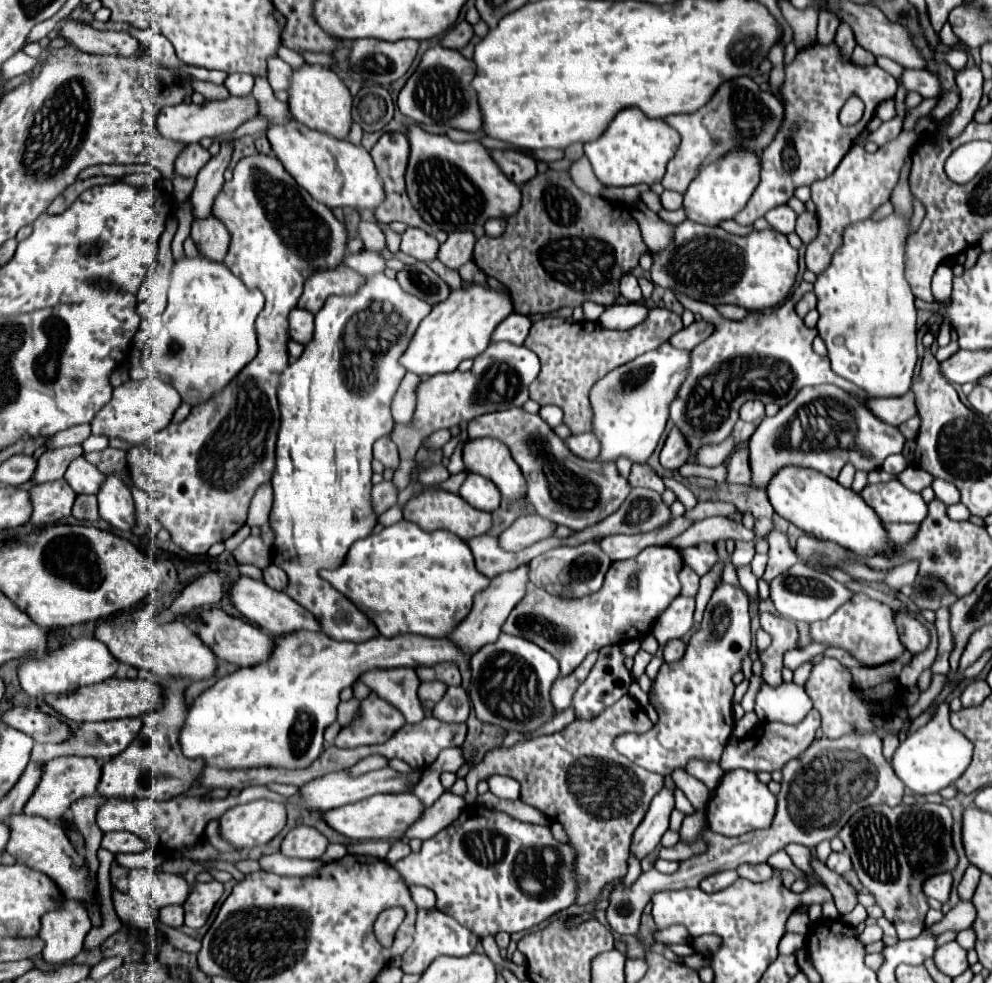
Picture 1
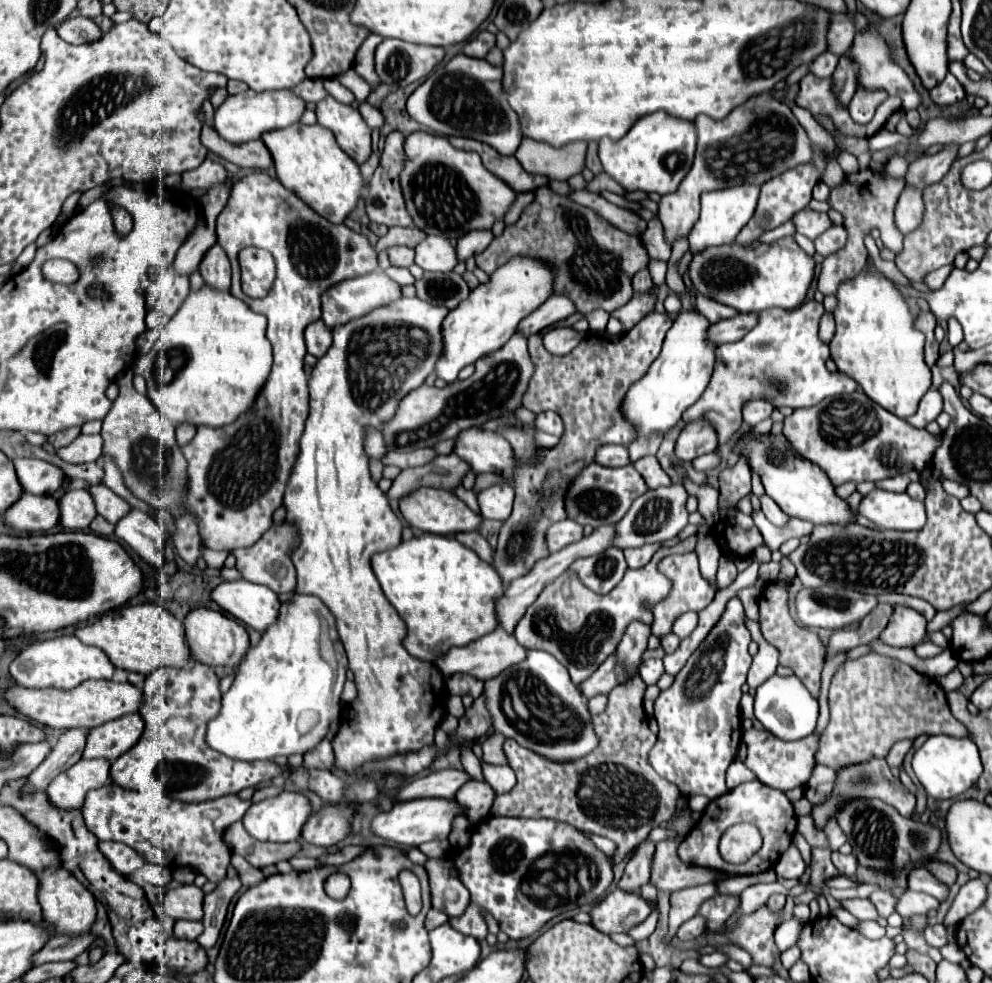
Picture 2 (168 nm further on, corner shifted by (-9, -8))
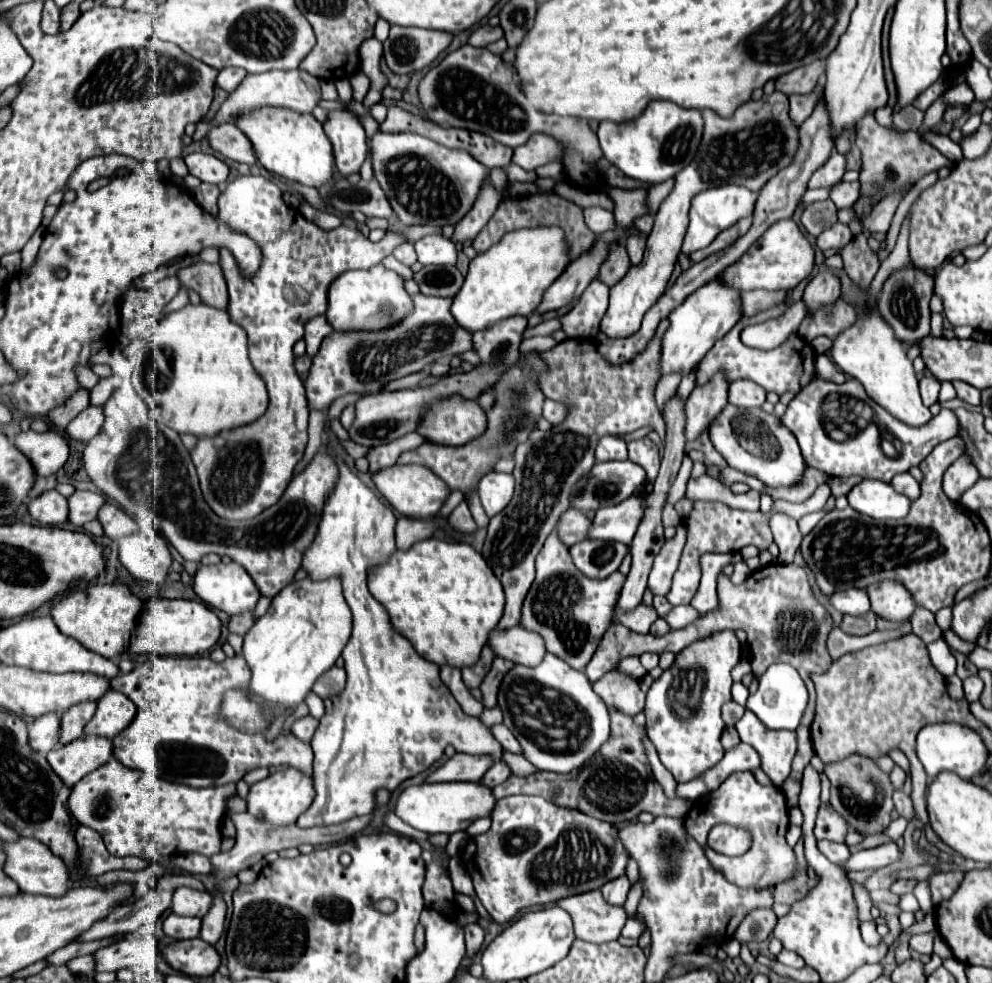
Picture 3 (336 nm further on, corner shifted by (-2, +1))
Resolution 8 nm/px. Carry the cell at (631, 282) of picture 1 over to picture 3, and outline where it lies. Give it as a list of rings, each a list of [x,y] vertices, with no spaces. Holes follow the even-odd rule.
[[[635,233],[635,235],[629,235],[625,239],[625,249],[629,253],[629,259],[633,265],[639,263],[639,259],[643,259],[643,251],[645,251],[645,235],[643,233]]]

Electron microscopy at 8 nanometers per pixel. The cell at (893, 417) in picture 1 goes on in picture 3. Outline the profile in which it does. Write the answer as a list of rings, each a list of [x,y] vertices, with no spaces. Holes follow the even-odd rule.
[[[923,377],[923,379],[919,381],[919,391],[921,391],[923,405],[931,407],[931,405],[937,401],[939,387],[941,387],[941,381],[939,381],[939,379],[935,379],[935,377]]]

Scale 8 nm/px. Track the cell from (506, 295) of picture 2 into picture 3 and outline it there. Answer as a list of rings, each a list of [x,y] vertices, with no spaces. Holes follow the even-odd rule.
[[[551,225],[507,233],[499,245],[493,245],[487,253],[479,253],[471,261],[465,283],[453,299],[451,313],[455,321],[471,333],[481,331],[499,319],[513,315],[527,317],[539,307],[543,293],[567,269],[569,263],[567,241],[563,241],[563,231],[559,227]]]

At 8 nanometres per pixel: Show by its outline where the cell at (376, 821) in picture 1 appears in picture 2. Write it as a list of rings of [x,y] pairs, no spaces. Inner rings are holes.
[[[424,798],[424,800],[410,800],[410,802],[396,802],[390,810],[378,812],[370,822],[370,832],[382,840],[412,848],[420,846],[430,840],[442,840],[448,836],[452,828],[452,818],[462,812],[458,802],[442,800],[442,798]]]

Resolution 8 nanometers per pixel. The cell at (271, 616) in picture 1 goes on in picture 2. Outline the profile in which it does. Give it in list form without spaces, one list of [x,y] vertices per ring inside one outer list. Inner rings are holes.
[[[248,580],[222,582],[212,592],[212,600],[230,616],[258,632],[266,632],[280,614],[278,594],[274,594],[268,586],[252,584]]]

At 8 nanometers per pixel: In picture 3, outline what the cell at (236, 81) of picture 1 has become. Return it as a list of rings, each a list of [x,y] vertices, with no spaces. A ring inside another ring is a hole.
[[[227,67],[227,69],[221,69],[219,75],[217,75],[217,85],[221,89],[225,89],[227,93],[233,93],[239,83],[243,81],[243,77],[247,75],[245,69],[239,69],[239,67]]]

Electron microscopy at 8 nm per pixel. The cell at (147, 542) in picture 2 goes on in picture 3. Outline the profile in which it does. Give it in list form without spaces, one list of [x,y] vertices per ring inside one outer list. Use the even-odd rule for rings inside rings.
[[[137,531],[119,541],[119,561],[135,579],[161,585],[169,577],[173,555],[161,535]]]

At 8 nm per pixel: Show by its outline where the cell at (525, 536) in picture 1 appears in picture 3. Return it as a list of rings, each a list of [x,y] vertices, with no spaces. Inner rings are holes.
[[[569,507],[563,515],[561,515],[561,519],[559,519],[559,523],[557,523],[557,531],[559,531],[559,537],[561,537],[561,541],[565,543],[565,545],[575,545],[577,541],[583,541],[583,539],[587,539],[587,529],[591,527],[591,519],[583,513],[583,511],[579,511],[579,509],[575,509],[575,507]]]

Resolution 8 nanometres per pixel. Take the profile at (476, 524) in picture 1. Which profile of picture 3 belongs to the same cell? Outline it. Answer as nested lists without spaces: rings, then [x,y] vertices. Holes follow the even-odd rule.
[[[395,463],[387,469],[373,473],[371,479],[373,479],[377,491],[383,495],[383,499],[395,511],[399,511],[401,515],[407,515],[407,517],[415,517],[415,519],[435,517],[437,511],[441,509],[441,505],[445,503],[445,499],[449,497],[447,485],[423,465],[399,465],[399,463]]]

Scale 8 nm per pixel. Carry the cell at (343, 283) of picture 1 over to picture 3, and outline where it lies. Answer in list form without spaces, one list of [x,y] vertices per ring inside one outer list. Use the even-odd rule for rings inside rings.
[[[383,265],[343,273],[329,287],[327,321],[333,325],[335,331],[341,333],[351,329],[387,329],[391,325],[399,325],[399,321],[403,321],[403,315],[407,317],[411,309],[413,299],[405,291],[403,279]]]

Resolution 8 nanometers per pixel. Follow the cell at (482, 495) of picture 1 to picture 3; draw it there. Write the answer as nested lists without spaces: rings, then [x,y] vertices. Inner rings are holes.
[[[491,471],[479,481],[479,497],[487,517],[495,517],[495,513],[501,513],[507,507],[513,489],[515,489],[515,479],[509,473]]]

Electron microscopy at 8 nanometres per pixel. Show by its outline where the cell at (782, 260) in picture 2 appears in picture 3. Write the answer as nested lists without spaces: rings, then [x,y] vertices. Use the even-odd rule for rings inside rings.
[[[783,219],[771,225],[751,247],[749,251],[731,267],[727,267],[721,275],[723,279],[735,289],[751,291],[751,289],[767,289],[767,291],[779,291],[779,289],[795,289],[797,283],[801,283],[815,267],[815,251],[805,233],[797,227],[793,219]]]

